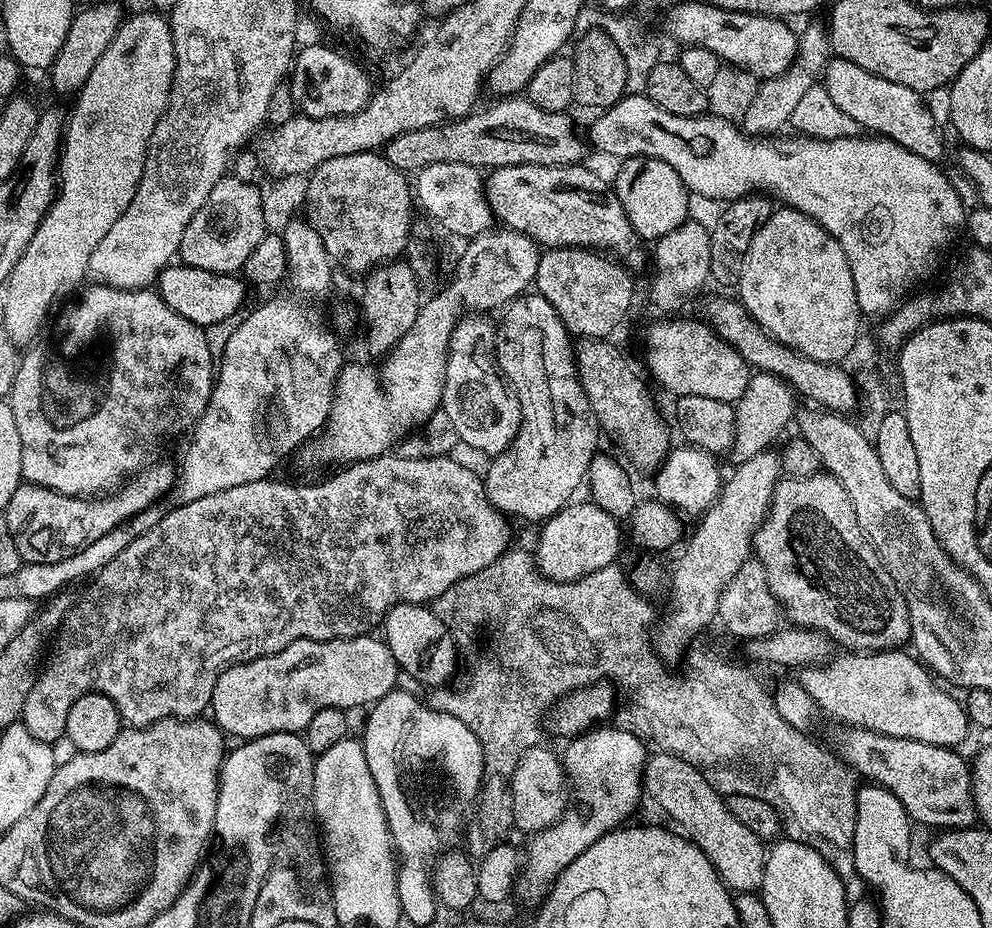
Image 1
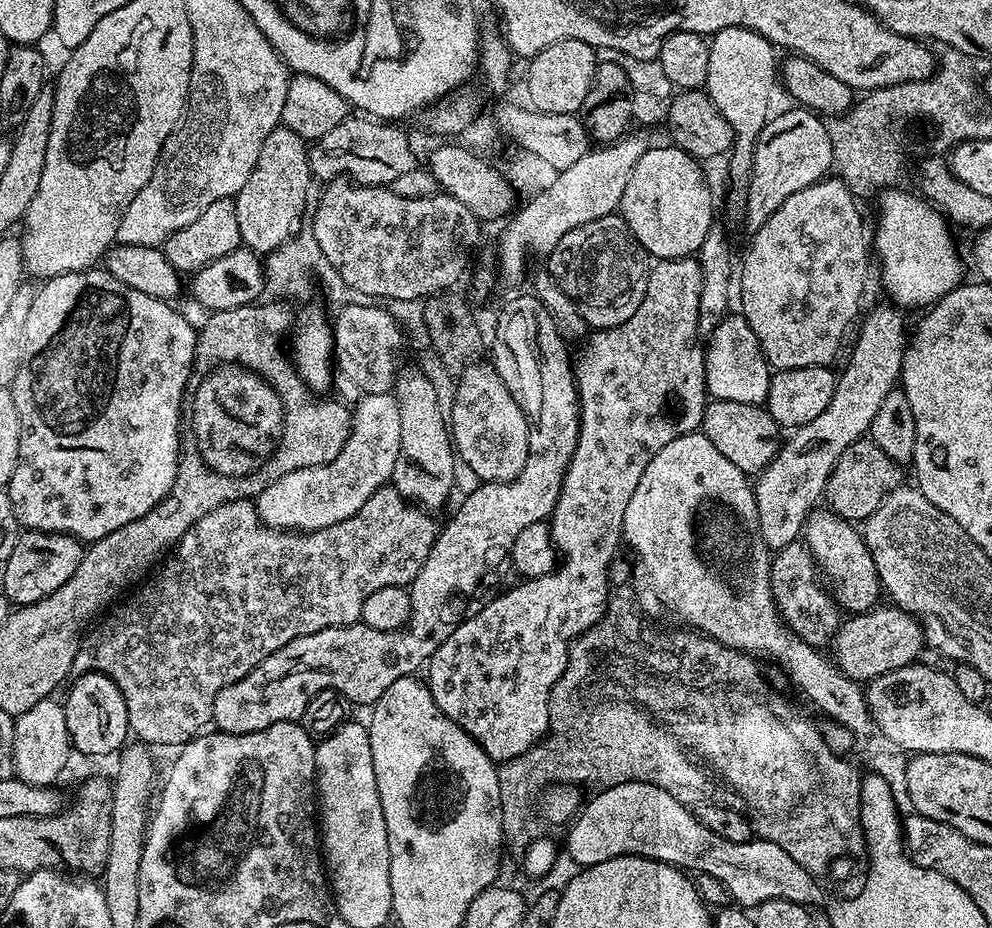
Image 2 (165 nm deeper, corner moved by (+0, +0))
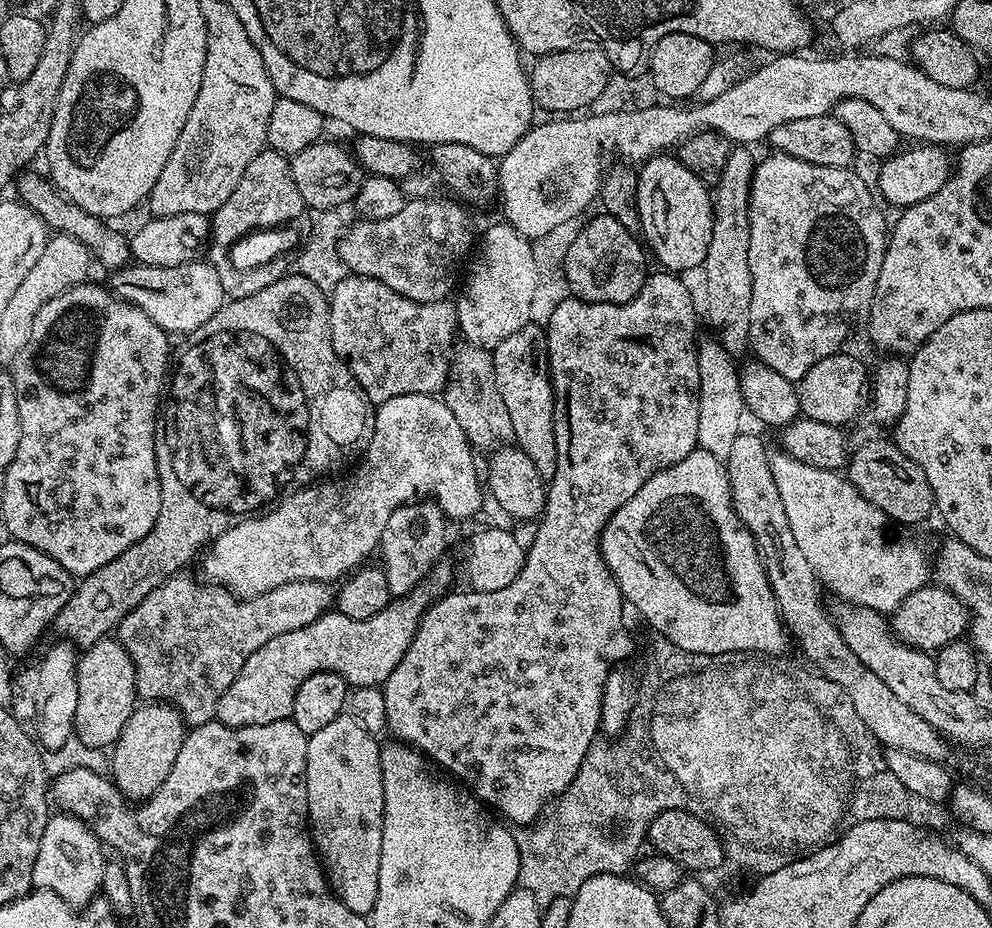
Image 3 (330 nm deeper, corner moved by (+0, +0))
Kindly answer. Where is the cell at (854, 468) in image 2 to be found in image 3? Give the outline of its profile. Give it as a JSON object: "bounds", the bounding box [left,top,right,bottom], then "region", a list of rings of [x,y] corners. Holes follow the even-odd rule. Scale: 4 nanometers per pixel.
{"bounds":[846,439,936,525],"region":[[[891,439],[868,440],[857,448],[855,445],[846,465],[846,475],[862,498],[874,502],[874,506],[897,525],[920,524],[928,515],[933,515],[936,499],[930,490],[930,482],[926,482],[926,474],[922,474],[922,466],[906,458]]]}

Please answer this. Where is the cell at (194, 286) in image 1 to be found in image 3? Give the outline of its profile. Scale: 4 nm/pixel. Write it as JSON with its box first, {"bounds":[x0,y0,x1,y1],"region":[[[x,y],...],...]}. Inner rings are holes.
{"bounds":[14,170,130,270],"region":[[[25,170],[17,175],[14,181],[15,195],[20,203],[25,204],[34,214],[42,218],[42,222],[48,225],[53,233],[73,236],[86,245],[92,253],[93,261],[97,265],[115,270],[125,267],[130,260],[130,240],[127,235],[123,236],[116,228],[111,228],[107,219],[90,214],[82,210],[74,202],[70,202],[62,193],[56,189],[47,175]]]}

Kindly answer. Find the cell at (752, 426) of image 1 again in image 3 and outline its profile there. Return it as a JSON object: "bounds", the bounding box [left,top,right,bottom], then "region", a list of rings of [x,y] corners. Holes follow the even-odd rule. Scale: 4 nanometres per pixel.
{"bounds":[796,350,870,426],"region":[[[841,350],[822,358],[822,362],[814,362],[814,366],[810,366],[810,370],[806,370],[804,377],[798,381],[796,393],[800,411],[807,419],[848,426],[863,408],[865,411],[866,397],[870,392],[870,372],[867,367],[864,369],[858,357],[847,356],[846,353]]]}

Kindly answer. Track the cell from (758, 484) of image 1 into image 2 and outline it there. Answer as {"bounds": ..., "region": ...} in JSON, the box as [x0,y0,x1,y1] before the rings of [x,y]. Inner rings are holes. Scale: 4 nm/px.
{"bounds":[754,302,910,550],"region":[[[883,302],[877,308],[872,308],[863,317],[859,325],[860,333],[856,336],[856,345],[848,356],[848,365],[839,369],[836,378],[836,389],[834,398],[830,398],[830,406],[814,418],[814,422],[803,424],[801,428],[795,429],[792,436],[783,441],[780,451],[776,453],[776,459],[770,461],[754,480],[754,491],[756,494],[756,506],[758,508],[758,522],[760,523],[760,536],[768,545],[769,549],[779,550],[787,544],[797,543],[798,537],[804,531],[804,522],[808,515],[817,507],[816,504],[824,496],[824,488],[828,485],[830,474],[838,462],[840,455],[846,450],[846,446],[853,444],[855,440],[861,439],[871,429],[874,422],[874,414],[882,407],[882,401],[886,394],[890,394],[896,387],[900,378],[900,367],[906,347],[906,337],[910,328],[904,325],[905,313],[891,303]]]}

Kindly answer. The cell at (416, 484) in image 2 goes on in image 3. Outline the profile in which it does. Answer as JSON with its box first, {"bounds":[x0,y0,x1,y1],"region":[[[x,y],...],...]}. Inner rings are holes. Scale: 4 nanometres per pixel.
{"bounds":[378,502,449,597],"region":[[[434,502],[404,504],[390,514],[386,530],[382,530],[380,535],[378,556],[384,559],[382,567],[393,597],[408,595],[421,587],[427,581],[424,580],[427,576],[433,575],[434,569],[441,563],[440,555],[448,544],[448,527],[449,521]]]}

